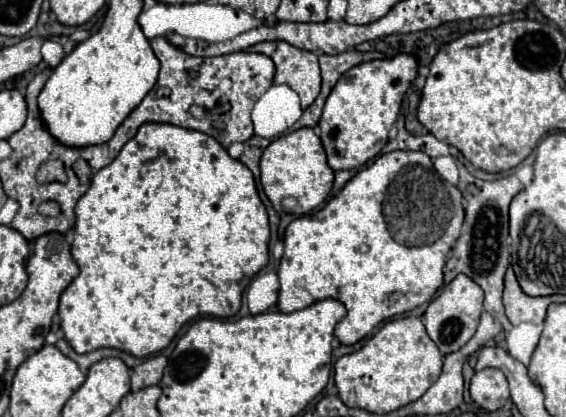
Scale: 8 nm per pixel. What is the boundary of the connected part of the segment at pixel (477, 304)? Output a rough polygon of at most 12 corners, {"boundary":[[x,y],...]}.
{"boundary":[[459,275],[427,305],[423,325],[443,355],[475,335],[483,291]]}

